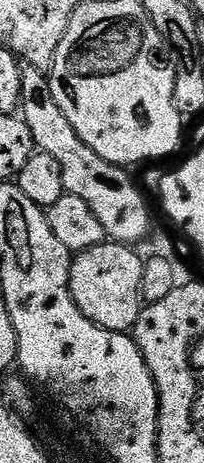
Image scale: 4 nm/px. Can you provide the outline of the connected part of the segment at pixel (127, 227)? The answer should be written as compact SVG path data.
M29 63L23 64L22 85L24 101L20 104L19 114L30 129L37 148L58 161L65 192L82 197L82 201L90 205L94 217L102 221L104 234L111 242L143 244L153 234L154 215L148 212L148 203L136 188L135 181L124 172L127 170L119 163L98 157L98 153L94 153L94 149L74 133L74 125L66 121L66 113L62 113L62 109L58 109L58 101L54 101L54 89L50 89L50 78L45 72L34 69L34 65Z

